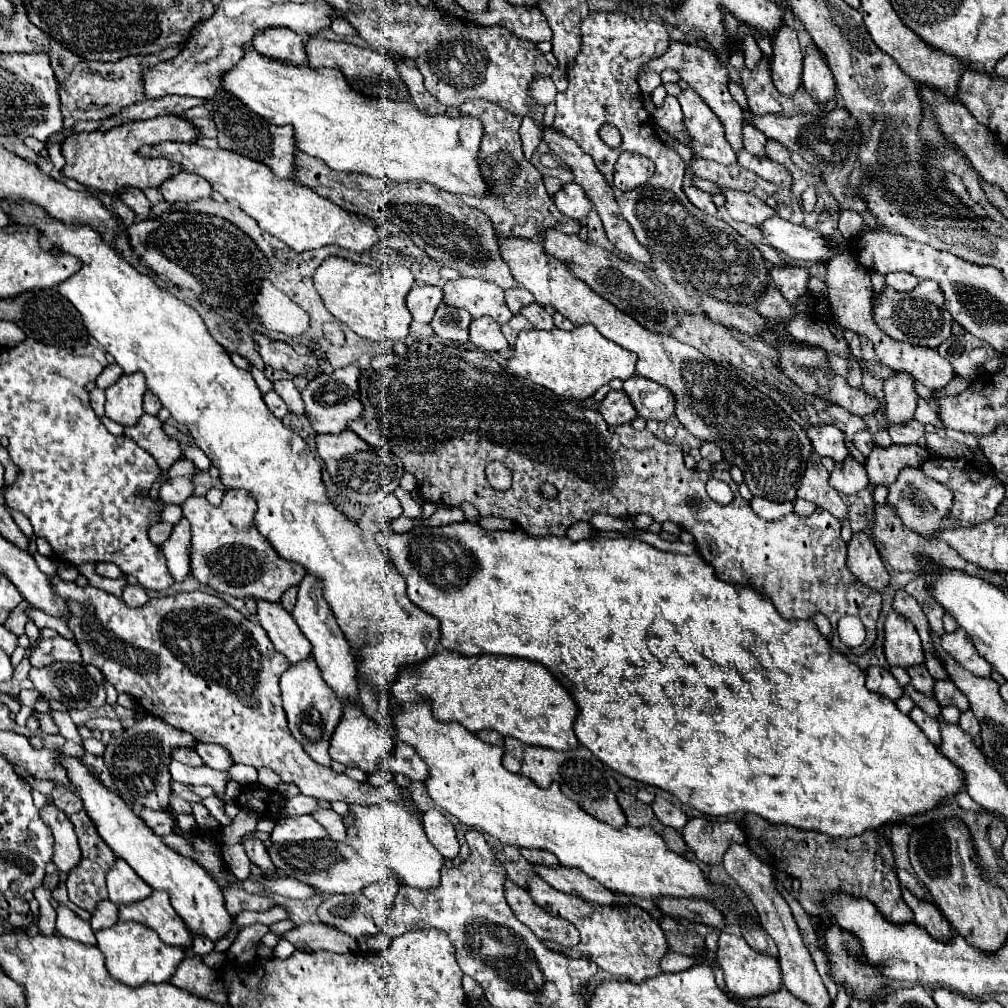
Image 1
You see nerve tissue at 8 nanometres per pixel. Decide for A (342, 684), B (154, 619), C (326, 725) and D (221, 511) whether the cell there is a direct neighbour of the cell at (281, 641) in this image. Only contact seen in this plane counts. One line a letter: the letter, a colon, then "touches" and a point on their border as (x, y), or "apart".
A: touches (303, 633)
B: touches (271, 641)
C: touches (301, 661)
D: touches (268, 601)

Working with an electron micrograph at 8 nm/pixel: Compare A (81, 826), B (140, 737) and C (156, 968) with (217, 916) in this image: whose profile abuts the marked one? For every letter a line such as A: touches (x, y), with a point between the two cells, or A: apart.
A: touches (93, 823)
B: touches (125, 800)
C: apart

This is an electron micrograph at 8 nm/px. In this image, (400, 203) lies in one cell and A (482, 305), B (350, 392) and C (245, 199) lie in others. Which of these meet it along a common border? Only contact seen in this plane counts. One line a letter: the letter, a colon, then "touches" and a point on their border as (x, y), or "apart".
A: touches (484, 280)
B: apart
C: touches (324, 197)

